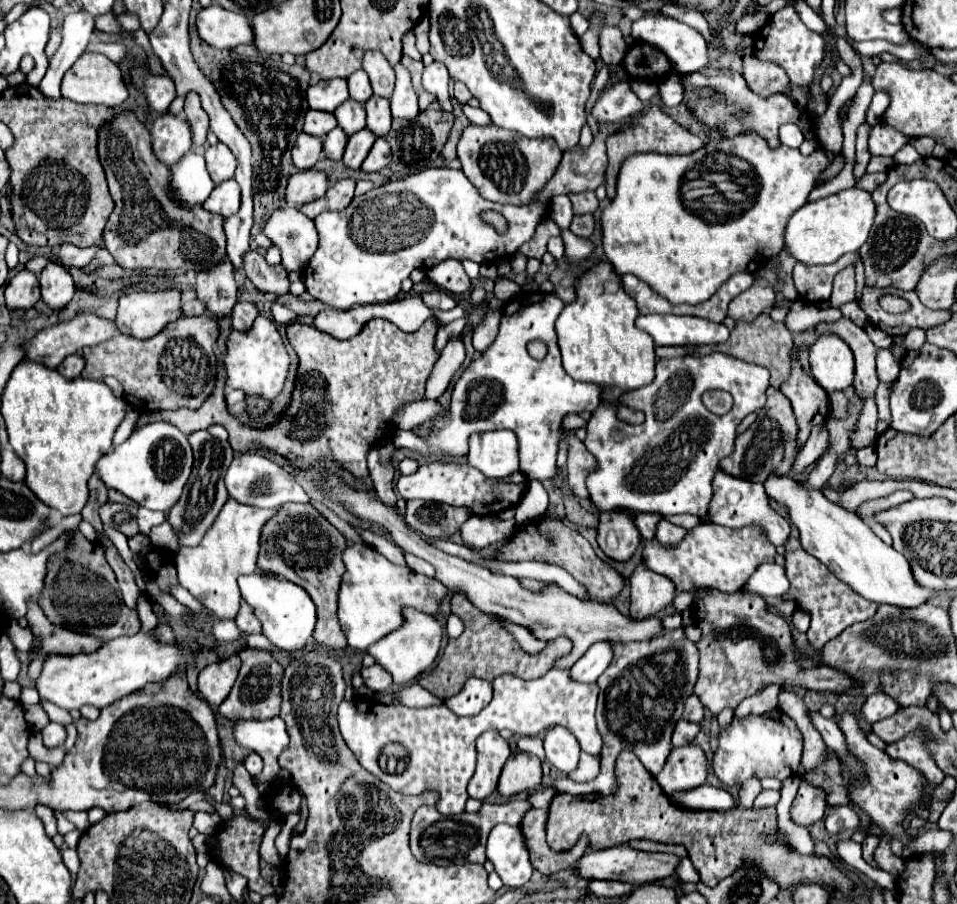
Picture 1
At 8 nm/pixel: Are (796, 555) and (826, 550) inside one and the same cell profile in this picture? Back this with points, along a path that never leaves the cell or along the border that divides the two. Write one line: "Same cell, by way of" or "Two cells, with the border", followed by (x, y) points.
Two cells, with the border (792, 526), (798, 529), (803, 549), (810, 553), (815, 558), (815, 561), (827, 565), (841, 581), (849, 584), (849, 587), (859, 594)

